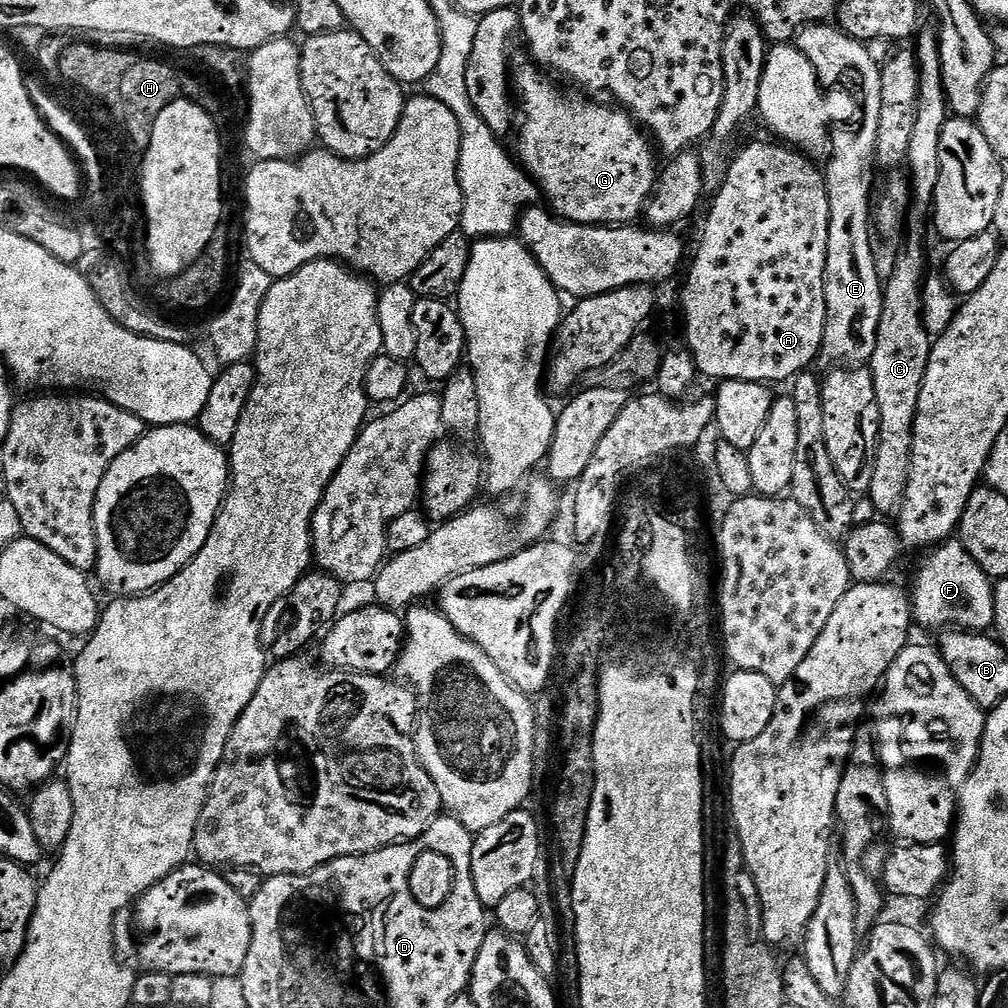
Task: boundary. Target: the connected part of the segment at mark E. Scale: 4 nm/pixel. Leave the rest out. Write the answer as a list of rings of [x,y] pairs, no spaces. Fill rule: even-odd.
[[[817,22],[815,24],[808,24],[801,28],[796,33],[794,47],[802,54],[806,54],[806,58],[810,62],[810,66],[814,66],[814,70],[818,74],[821,85],[828,90],[843,90],[845,93],[852,92],[852,96],[856,99],[856,108],[860,113],[849,119],[843,126],[845,128],[837,127],[830,136],[830,153],[832,157],[828,160],[828,168],[824,172],[824,181],[826,182],[826,190],[830,198],[830,246],[826,250],[826,310],[828,317],[826,318],[826,330],[824,331],[824,341],[820,347],[820,354],[818,357],[819,363],[825,364],[825,369],[832,370],[835,368],[863,368],[869,363],[874,354],[874,350],[878,346],[878,328],[882,322],[882,306],[884,305],[884,284],[882,283],[882,272],[876,269],[876,252],[872,249],[872,224],[874,228],[874,196],[872,200],[872,168],[877,167],[876,163],[876,143],[878,142],[878,116],[882,114],[882,74],[880,73],[881,65],[876,64],[876,60],[872,57],[872,52],[867,43],[863,40],[856,40],[850,34],[846,34],[839,26],[833,26],[828,22]]]

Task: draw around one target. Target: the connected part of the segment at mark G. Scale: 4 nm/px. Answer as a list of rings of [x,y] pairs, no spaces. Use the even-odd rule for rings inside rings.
[[[529,63],[520,64],[517,68],[515,65],[510,76],[514,100],[518,105],[518,160],[524,171],[536,181],[536,187],[540,189],[543,199],[548,199],[547,207],[559,219],[567,220],[570,224],[628,226],[639,221],[636,219],[645,215],[648,199],[652,197],[658,179],[657,153],[645,129],[625,109],[611,103],[599,104],[596,101],[599,99],[589,98],[576,90],[567,92],[551,80],[551,75],[545,74],[535,63]]]

